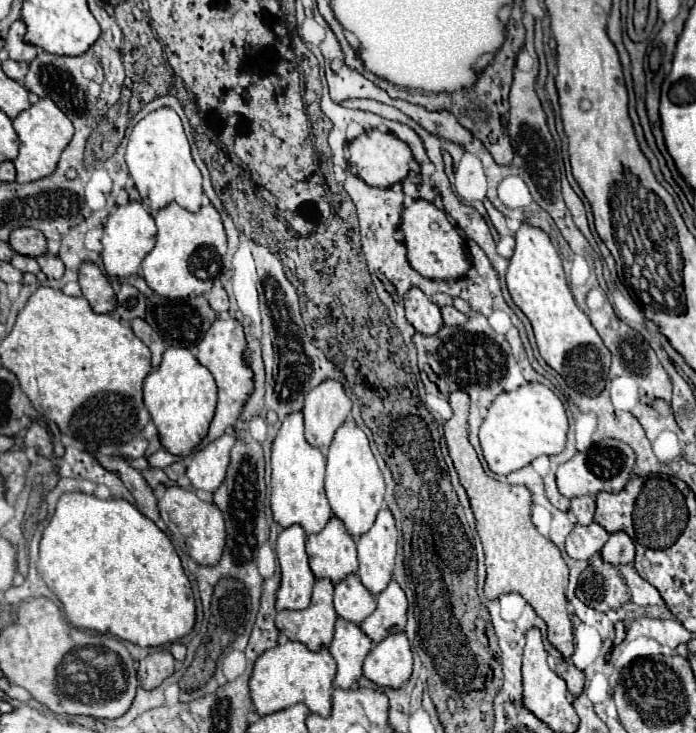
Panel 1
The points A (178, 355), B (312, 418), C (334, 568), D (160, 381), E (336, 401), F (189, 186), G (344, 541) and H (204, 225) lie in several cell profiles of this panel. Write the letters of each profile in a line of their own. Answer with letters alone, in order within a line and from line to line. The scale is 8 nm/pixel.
A D
B E
C G
F
H

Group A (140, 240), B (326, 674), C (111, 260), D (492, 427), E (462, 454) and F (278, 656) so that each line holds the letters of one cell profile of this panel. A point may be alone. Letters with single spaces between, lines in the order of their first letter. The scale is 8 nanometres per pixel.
A C
B F
D
E

